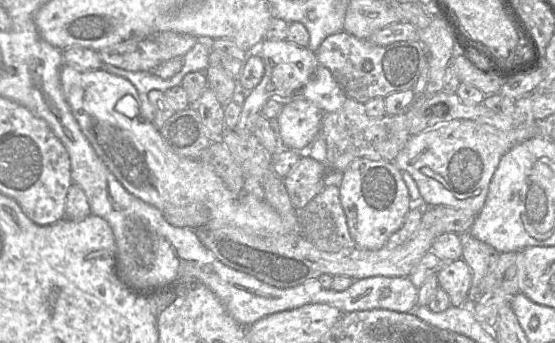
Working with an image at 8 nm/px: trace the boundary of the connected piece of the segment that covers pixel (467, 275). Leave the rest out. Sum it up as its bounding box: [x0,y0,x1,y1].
[437,259,472,307]

